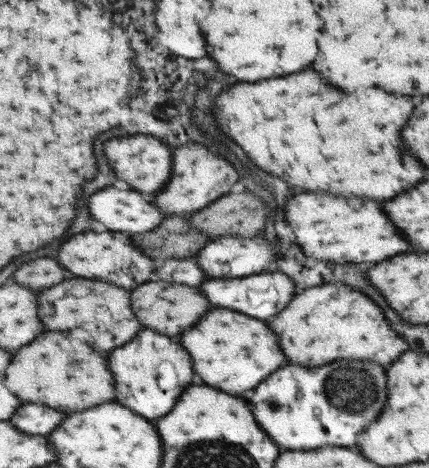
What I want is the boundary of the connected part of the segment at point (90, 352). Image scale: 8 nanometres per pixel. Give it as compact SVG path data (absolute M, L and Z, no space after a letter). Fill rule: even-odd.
M74 328L70 332L43 331L34 344L20 348L6 368L6 385L20 398L36 404L60 408L64 412L86 410L104 402L114 402L116 388L108 360L88 340L88 332Z

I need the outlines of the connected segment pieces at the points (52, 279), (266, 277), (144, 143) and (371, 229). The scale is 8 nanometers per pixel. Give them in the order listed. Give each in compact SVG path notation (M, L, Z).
M44 257L36 260L34 264L28 264L28 266L22 264L22 268L12 274L11 282L16 282L18 285L36 291L40 290L40 288L56 286L56 284L60 284L60 282L72 279L73 277L72 273L66 267L62 267L56 259Z
M280 271L254 273L250 276L229 279L210 278L198 287L214 308L227 308L263 321L280 314L298 293L294 280Z
M130 136L130 138L114 138L104 142L104 154L108 162L116 168L118 178L132 184L134 190L140 192L160 192L170 182L172 174L172 148L169 144L156 140L152 136Z
M304 192L288 200L284 211L285 222L296 235L296 243L312 259L336 263L378 263L408 253L412 248L402 232L396 230L392 220L386 218L382 202L376 200Z

